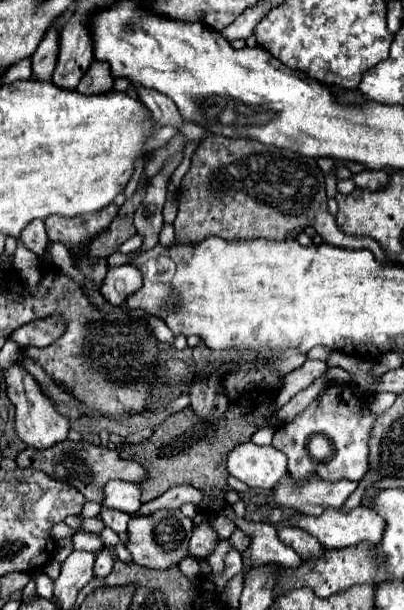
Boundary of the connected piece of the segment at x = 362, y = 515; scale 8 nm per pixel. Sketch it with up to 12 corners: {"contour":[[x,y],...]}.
{"contour":[[370,507],[294,515],[288,525],[326,549],[378,545],[384,519]]}

